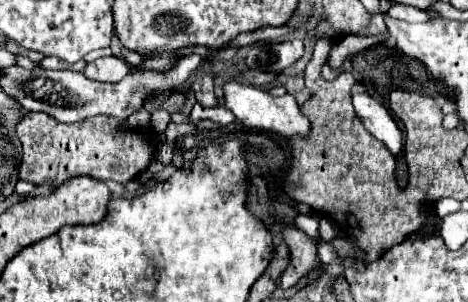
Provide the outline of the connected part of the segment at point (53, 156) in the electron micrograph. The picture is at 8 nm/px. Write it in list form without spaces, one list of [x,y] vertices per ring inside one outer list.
[[[26,113],[26,117],[22,117],[20,125],[16,127],[16,135],[24,149],[22,165],[20,165],[20,179],[34,183],[34,185],[50,185],[50,187],[58,187],[60,183],[64,183],[66,179],[70,179],[74,175],[90,175],[100,181],[114,179],[118,183],[132,181],[138,173],[148,169],[148,165],[156,163],[156,153],[154,153],[154,145],[148,139],[148,135],[146,135],[148,143],[144,143],[142,131],[138,131],[138,129],[118,131],[118,125],[122,125],[122,121],[118,121],[114,117],[106,117],[106,115],[98,115],[98,117],[86,119],[82,123],[66,125],[46,113]]]

